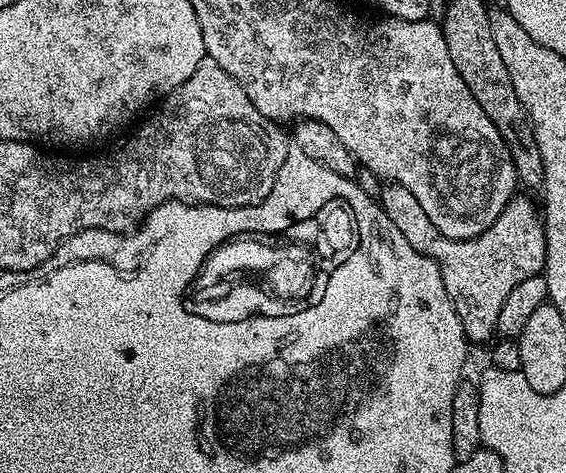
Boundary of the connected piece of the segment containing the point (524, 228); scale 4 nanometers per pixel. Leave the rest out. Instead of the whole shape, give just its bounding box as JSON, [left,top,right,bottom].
[378,182,548,345]

